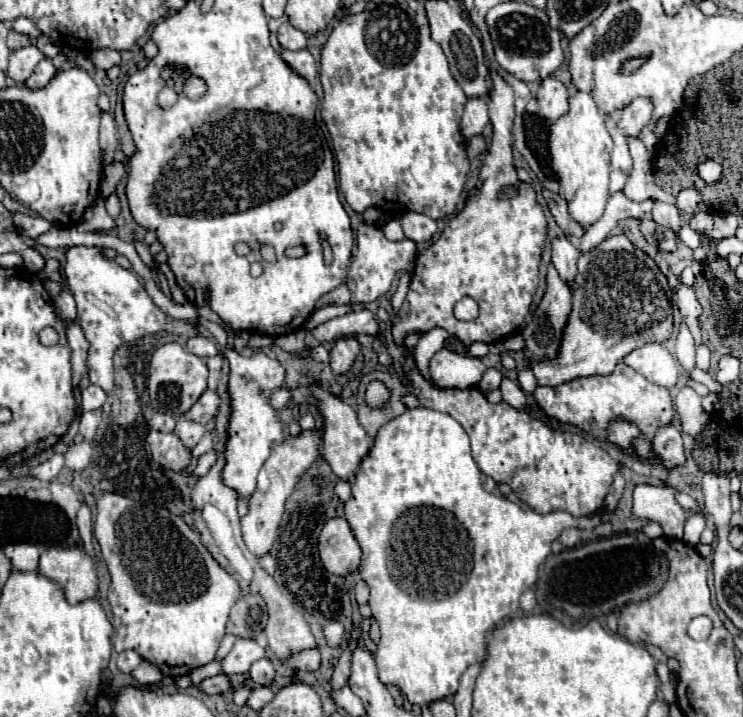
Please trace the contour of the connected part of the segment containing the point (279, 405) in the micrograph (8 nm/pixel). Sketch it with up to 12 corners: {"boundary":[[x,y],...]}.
{"boundary":[[281,388],[272,394],[270,404],[284,409],[292,398],[290,389]]}

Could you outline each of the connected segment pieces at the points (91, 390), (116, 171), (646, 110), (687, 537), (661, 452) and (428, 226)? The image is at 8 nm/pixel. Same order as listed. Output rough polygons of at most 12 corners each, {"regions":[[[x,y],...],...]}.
{"regions":[[[96,385],[82,391],[84,411],[100,409],[106,393]],[[104,165],[100,195],[104,199],[116,191],[124,165]],[[634,99],[618,121],[624,135],[636,137],[650,121],[654,103]],[[690,515],[684,525],[684,541],[698,545],[706,519]],[[674,425],[656,431],[654,451],[666,471],[686,463]],[[424,213],[400,217],[404,235],[426,243],[436,233],[436,221]]]}

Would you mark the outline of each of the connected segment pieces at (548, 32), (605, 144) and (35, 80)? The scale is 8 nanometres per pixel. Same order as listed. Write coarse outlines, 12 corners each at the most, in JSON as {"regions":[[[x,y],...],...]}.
{"regions":[[[508,1],[486,21],[496,61],[526,83],[564,65],[546,11]],[[590,93],[550,127],[570,217],[604,215],[612,137]],[[44,57],[26,87],[42,89],[56,75],[52,59]]]}

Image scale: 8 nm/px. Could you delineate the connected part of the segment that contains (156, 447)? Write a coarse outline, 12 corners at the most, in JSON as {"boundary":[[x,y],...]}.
{"boundary":[[150,431],[152,459],[170,471],[192,463],[176,433]]}

